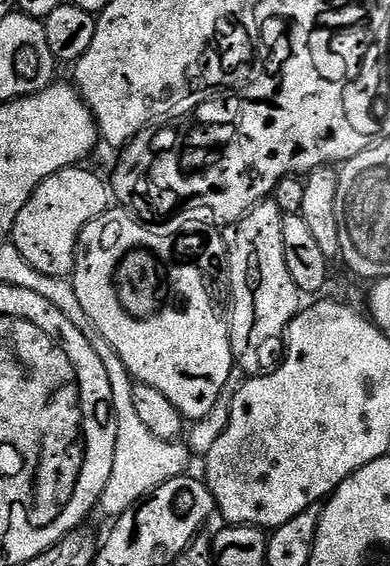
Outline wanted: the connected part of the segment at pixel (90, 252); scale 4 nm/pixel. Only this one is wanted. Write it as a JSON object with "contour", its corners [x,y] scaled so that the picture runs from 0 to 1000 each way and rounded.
{"contour":[[[285,367],[221,401],[215,440],[208,443],[185,486],[195,525],[205,528],[215,551],[226,551],[226,558],[236,558],[246,580],[256,580],[267,599],[277,601],[295,622],[305,625],[344,675],[367,675],[400,686],[400,693],[421,693],[421,700],[431,700],[431,707],[441,707],[441,714],[467,731],[469,740],[505,742],[533,735],[533,728],[544,728],[544,719],[587,684],[590,664],[605,654],[600,624],[590,606],[590,565],[585,560],[585,535],[592,532],[592,523],[590,454],[579,443],[579,422],[567,405],[544,399],[497,399],[469,405],[464,410],[436,410],[446,413],[413,413],[405,406],[382,406],[379,401],[362,399],[354,390],[356,387],[321,367]]]}

